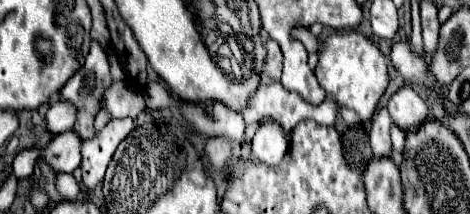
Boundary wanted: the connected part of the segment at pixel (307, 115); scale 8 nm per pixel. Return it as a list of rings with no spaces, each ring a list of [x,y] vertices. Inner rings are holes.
[[[275,81],[269,85],[259,85],[255,95],[257,99],[249,99],[249,103],[241,111],[247,125],[253,125],[265,117],[273,117],[287,131],[293,131],[293,127],[297,127],[297,123],[301,121],[311,119],[319,125],[333,125],[337,117],[337,109],[329,99],[315,107]]]

